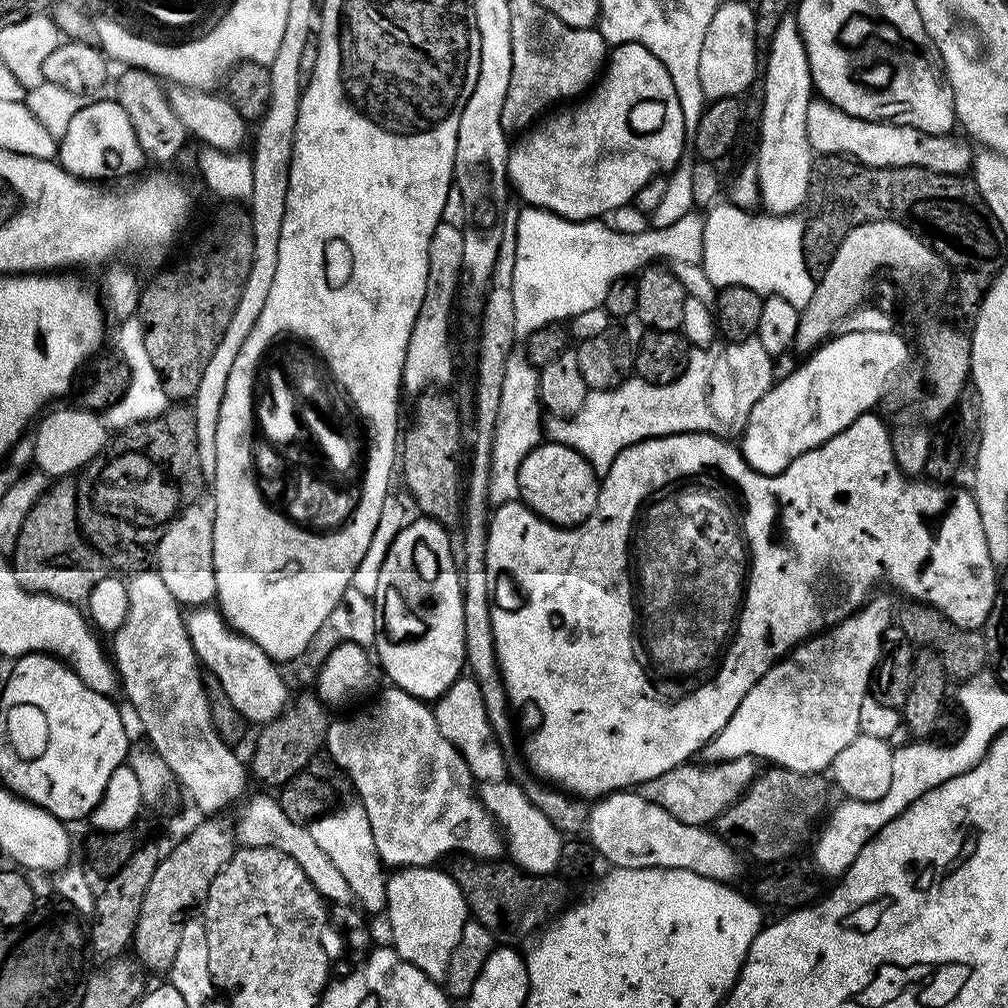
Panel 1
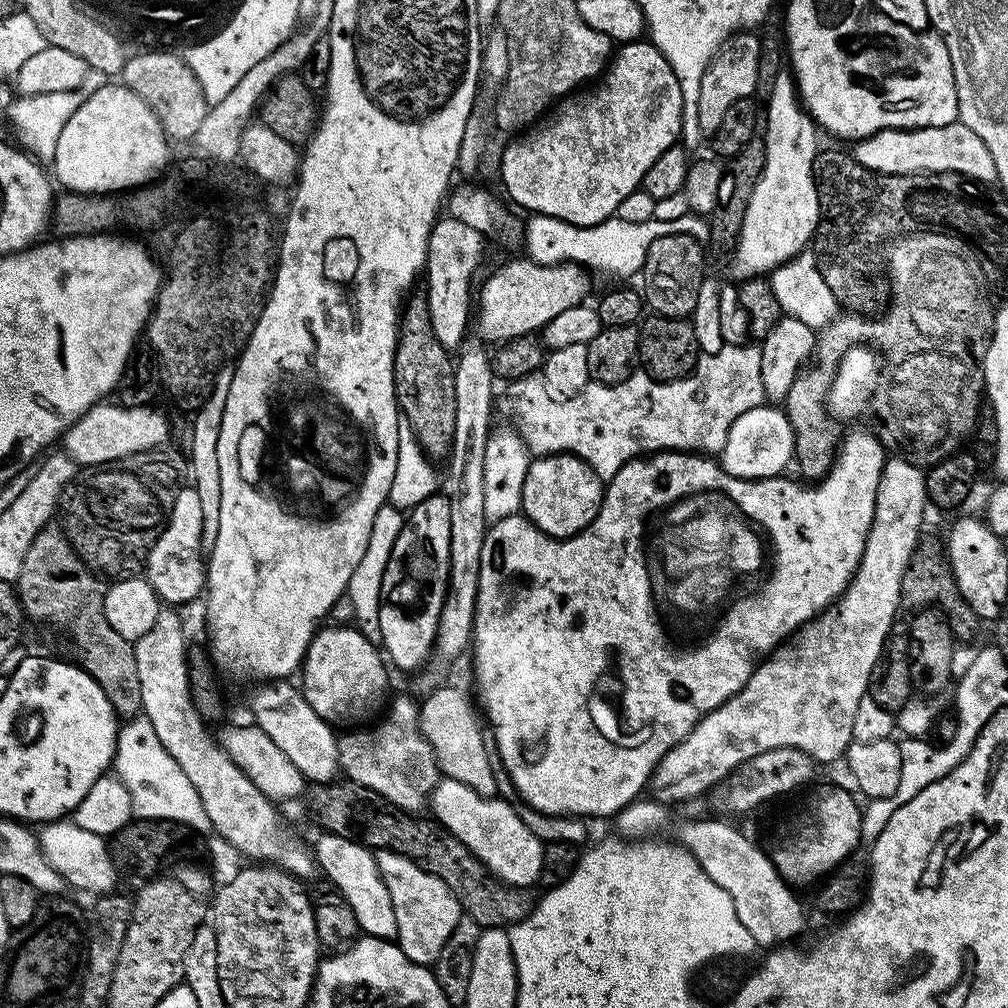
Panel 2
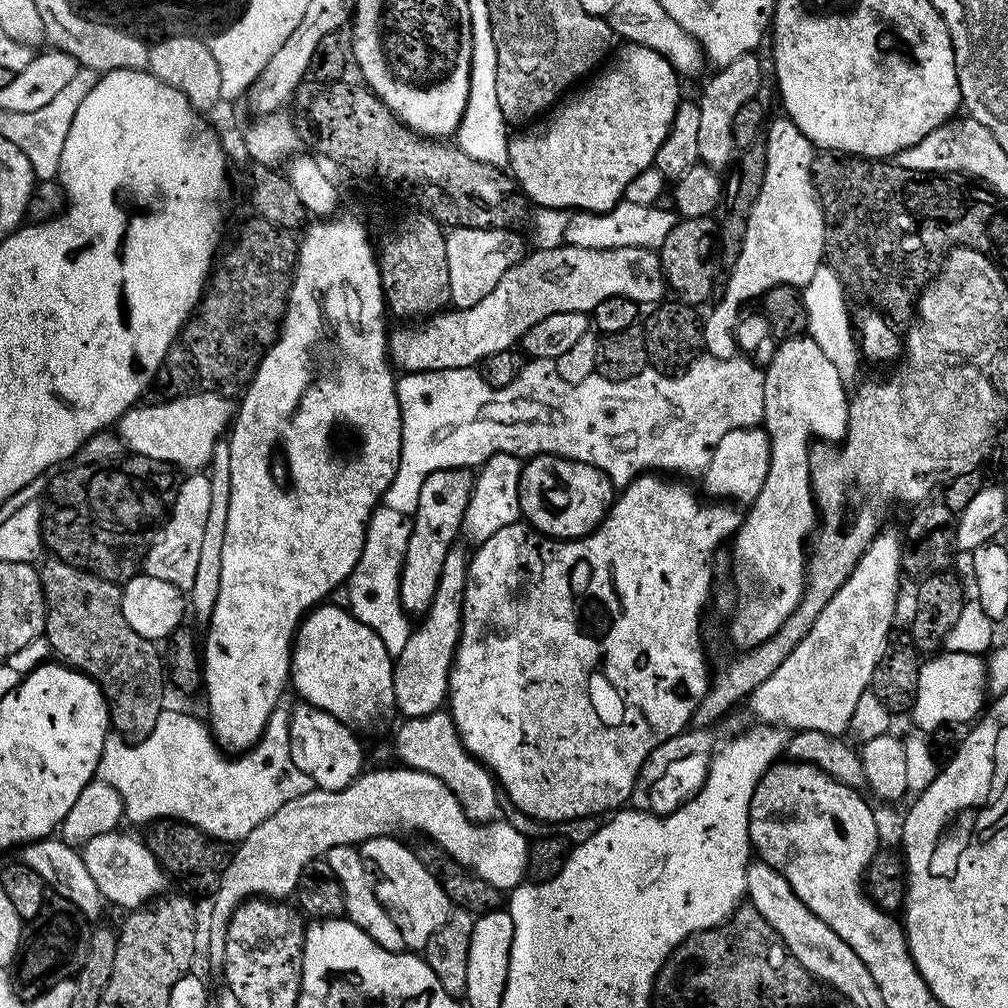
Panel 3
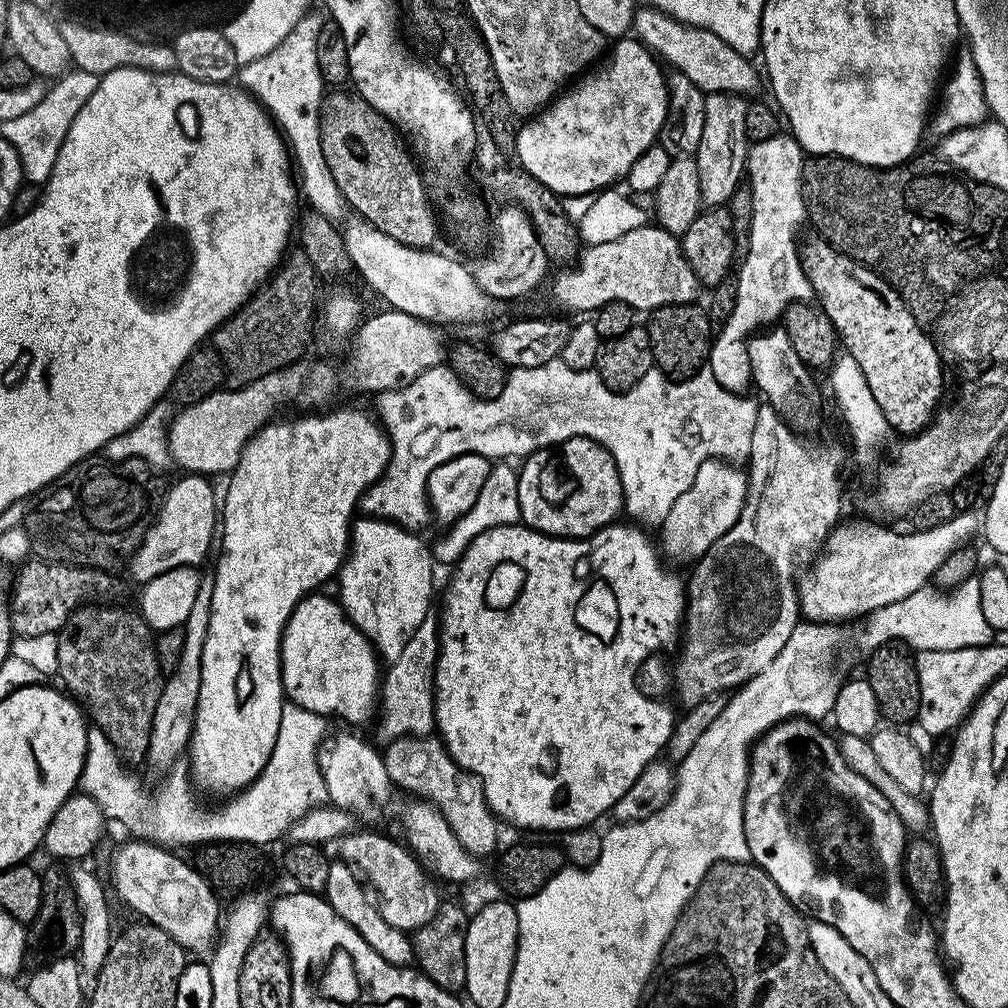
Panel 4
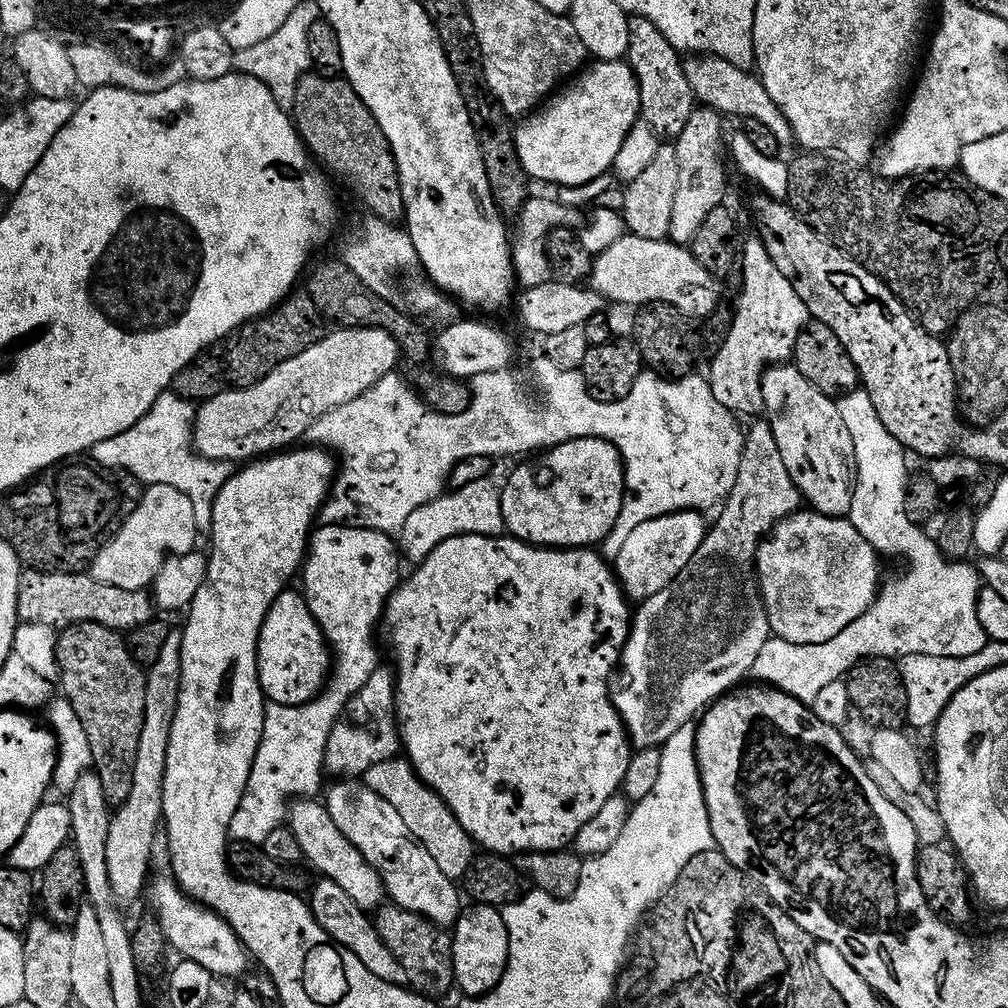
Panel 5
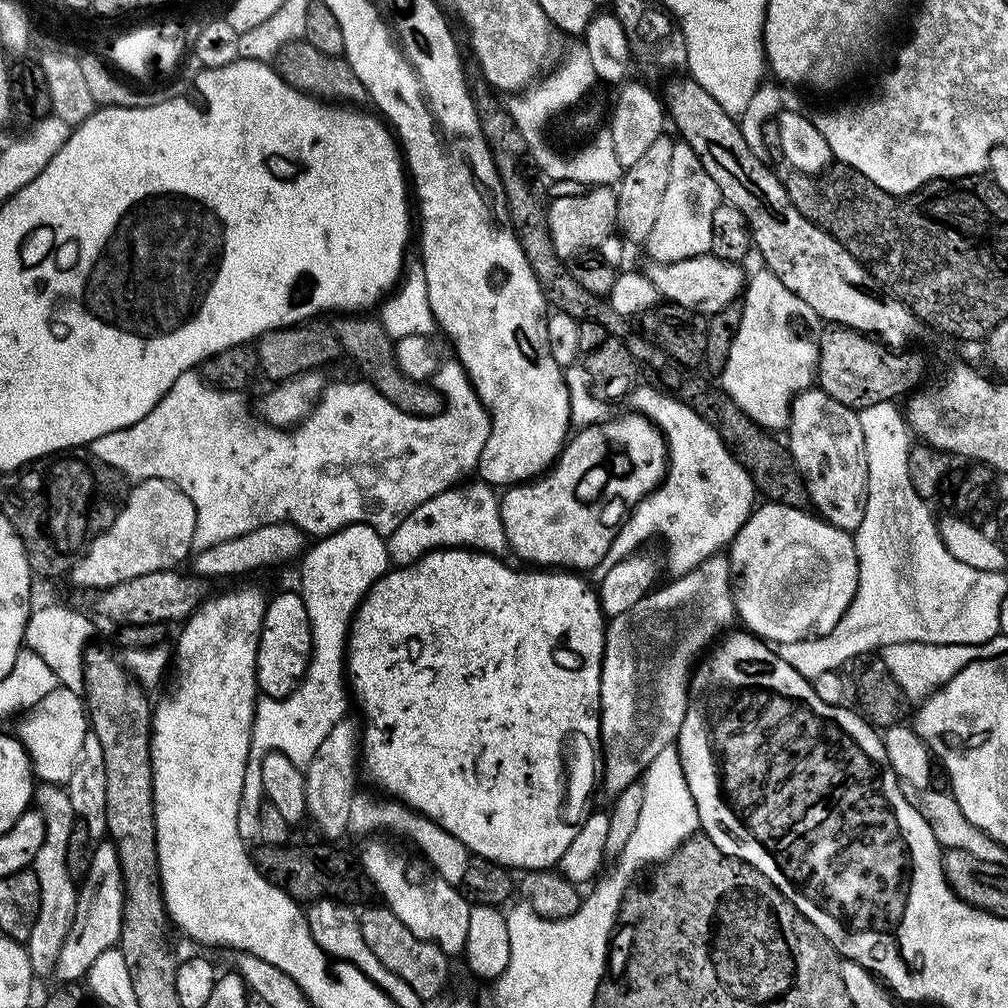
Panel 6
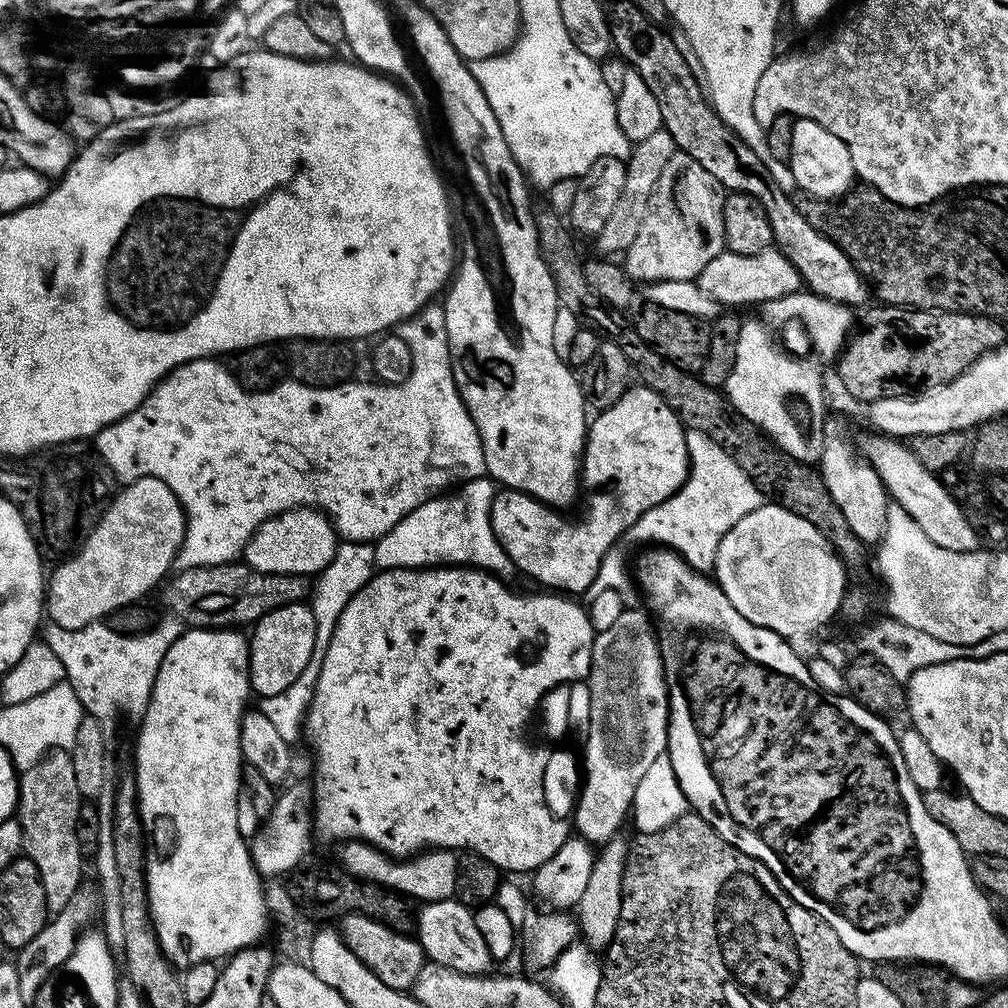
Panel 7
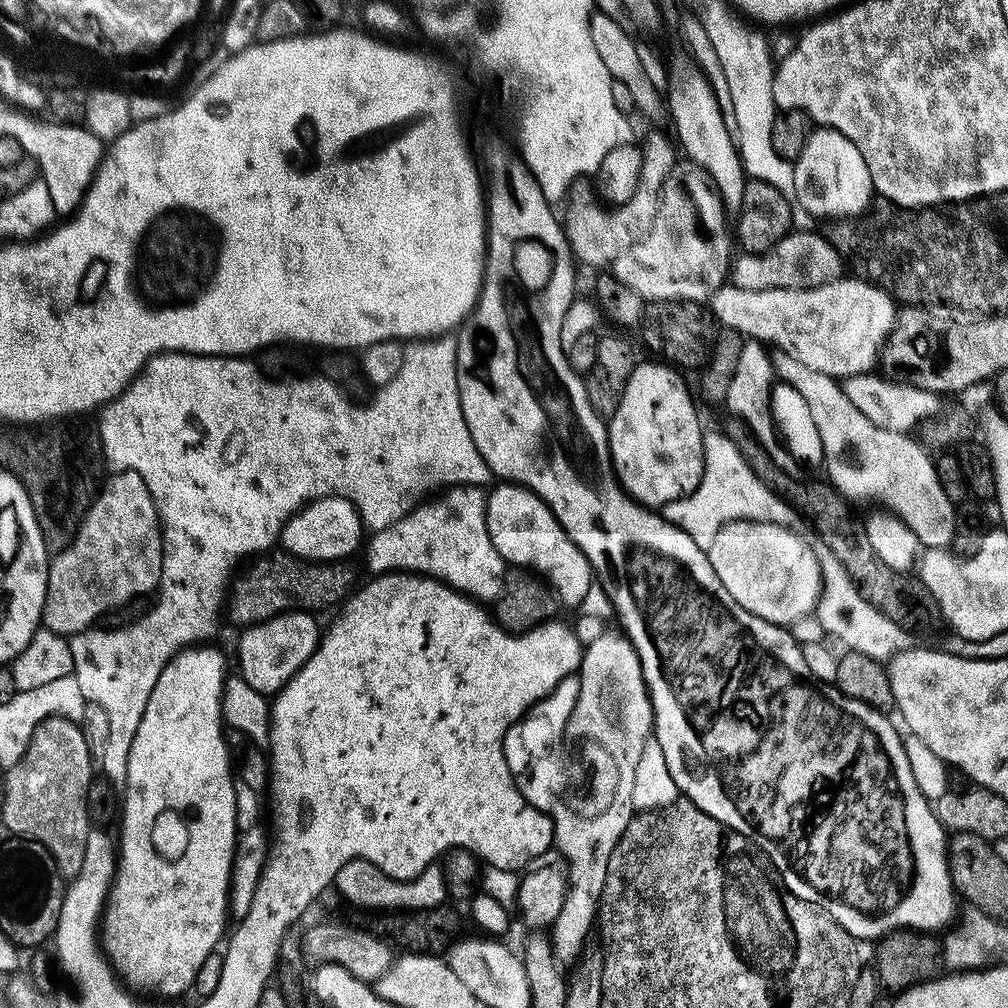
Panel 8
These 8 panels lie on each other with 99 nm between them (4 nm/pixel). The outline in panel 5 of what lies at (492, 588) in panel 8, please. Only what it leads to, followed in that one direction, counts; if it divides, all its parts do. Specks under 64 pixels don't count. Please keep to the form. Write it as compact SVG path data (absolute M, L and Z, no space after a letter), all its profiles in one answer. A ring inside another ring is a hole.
M474 478L469 484L464 484L457 490L456 496L444 500L440 508L435 508L435 503L429 502L418 506L406 518L403 528L398 533L398 548L412 559L412 562L419 562L434 550L438 542L442 542L445 536L461 536L467 532L484 532L489 527L490 521L486 514L490 510L498 510L498 496L484 496L484 478Z

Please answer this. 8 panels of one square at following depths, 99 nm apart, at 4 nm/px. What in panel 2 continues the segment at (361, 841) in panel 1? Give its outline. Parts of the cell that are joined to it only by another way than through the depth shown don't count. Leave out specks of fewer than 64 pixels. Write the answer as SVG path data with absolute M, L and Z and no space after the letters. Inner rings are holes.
M322 835L314 844L314 855L319 868L332 885L343 894L350 910L354 910L354 918L358 918L358 926L365 936L377 936L379 940L395 941L398 936L398 918L396 902L389 881L381 876L373 849L365 848L357 840L345 836Z

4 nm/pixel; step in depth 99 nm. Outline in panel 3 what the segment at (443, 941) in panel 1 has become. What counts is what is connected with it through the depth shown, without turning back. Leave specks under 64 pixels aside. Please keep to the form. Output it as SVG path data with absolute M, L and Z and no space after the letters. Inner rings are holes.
M395 835L375 836L359 845L359 854L388 883L388 888L376 888L376 897L396 917L398 930L402 930L405 949L423 950L432 935L443 926L454 910L446 890L442 890L436 873L424 864Z

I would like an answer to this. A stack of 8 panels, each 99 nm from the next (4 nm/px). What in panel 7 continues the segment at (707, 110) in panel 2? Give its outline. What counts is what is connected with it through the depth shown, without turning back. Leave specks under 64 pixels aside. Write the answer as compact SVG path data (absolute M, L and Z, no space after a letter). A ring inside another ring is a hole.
M678 150L670 162L666 162L666 170L662 170L656 188L648 197L646 215L640 222L638 234L623 253L624 271L633 281L644 280L645 285L659 280L695 281L699 278L711 260L725 251L725 195L725 189L710 170L702 170L690 154Z

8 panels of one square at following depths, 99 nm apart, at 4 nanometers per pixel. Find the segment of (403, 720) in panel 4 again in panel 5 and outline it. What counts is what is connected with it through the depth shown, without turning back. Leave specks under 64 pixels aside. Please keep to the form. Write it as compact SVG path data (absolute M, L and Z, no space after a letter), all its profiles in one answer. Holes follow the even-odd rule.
M378 666L370 674L370 678L366 678L366 682L362 682L360 689L355 692L347 702L344 703L344 710L340 714L340 718L334 722L334 726L330 730L330 738L326 738L326 750L324 751L324 772L330 774L333 772L333 777L336 778L360 778L363 777L364 771L367 770L374 762L379 760L391 760L401 751L402 745L400 742L400 730L396 726L396 682L394 672L391 667L384 668Z

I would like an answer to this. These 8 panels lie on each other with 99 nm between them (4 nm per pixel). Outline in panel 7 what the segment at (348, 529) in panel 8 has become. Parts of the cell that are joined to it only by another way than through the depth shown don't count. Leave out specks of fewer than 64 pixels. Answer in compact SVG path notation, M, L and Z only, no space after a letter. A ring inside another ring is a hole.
M304 505L267 519L248 539L242 558L262 573L290 573L310 578L329 565L337 547L338 533L331 519L323 511Z

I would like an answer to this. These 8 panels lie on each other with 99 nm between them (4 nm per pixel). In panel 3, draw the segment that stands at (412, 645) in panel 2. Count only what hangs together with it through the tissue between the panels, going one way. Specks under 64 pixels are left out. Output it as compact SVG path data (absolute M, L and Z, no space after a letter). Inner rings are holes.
M443 468L432 472L422 482L418 506L410 517L412 529L400 571L400 606L405 613L427 612L442 574L442 562L446 562L446 554L454 547L452 534L461 533L473 483L473 473L466 468Z

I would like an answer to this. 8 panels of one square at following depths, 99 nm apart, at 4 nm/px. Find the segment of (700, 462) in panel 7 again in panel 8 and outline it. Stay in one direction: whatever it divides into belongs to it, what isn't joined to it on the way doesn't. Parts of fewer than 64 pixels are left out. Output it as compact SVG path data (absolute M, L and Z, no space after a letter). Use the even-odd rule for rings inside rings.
M705 431L704 437L704 473L698 486L688 496L678 498L674 502L663 505L664 519L676 524L698 546L705 550L714 542L718 530L722 526L733 524L735 520L757 520L763 524L795 525L798 513L775 488L771 488L765 480L758 478L749 466L748 459L740 453L740 447L723 431Z

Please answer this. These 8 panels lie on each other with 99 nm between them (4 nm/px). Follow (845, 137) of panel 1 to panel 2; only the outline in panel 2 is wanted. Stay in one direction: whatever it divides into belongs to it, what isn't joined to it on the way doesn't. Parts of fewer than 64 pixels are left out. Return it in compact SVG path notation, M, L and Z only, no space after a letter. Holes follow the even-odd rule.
M959 122L929 128L887 128L867 136L865 140L855 141L851 145L850 154L859 164L879 172L882 176L912 176L915 172L957 172L959 176L966 176L969 180L975 180L985 186L997 183L994 158L990 158L986 142L982 142L982 138L978 138L978 134L970 130L970 126Z

